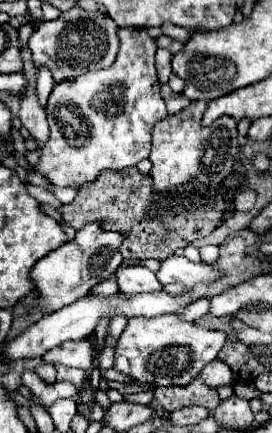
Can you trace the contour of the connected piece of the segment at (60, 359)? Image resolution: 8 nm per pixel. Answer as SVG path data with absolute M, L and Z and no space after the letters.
M87 339L81 341L69 341L63 343L61 347L55 347L51 351L47 351L41 357L45 363L51 365L65 365L65 367L81 367L83 371L91 371L91 383L93 389L99 391L99 369L91 369L93 367L93 347Z

